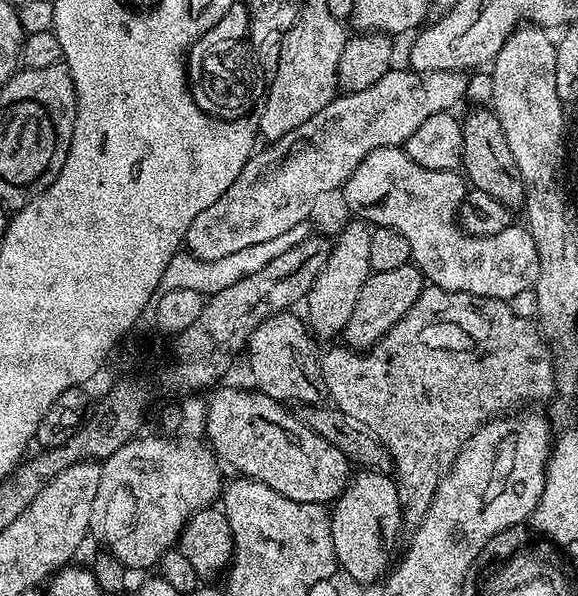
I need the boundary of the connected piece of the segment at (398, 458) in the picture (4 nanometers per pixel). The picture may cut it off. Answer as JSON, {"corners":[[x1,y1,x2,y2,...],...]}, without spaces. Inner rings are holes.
{"corners":[[429,284,418,295,414,307,410,307,410,311,406,311,406,315,402,315,402,319,398,319,398,323,394,323,394,327,390,327,388,334,374,348,357,351,347,348,343,344,336,344,333,349,328,349,325,353,323,350,320,357,320,370,328,388,327,396,335,408,350,415,350,419,358,419,358,423,362,423,362,427,366,427,390,451,396,490,404,516,403,528,408,531,415,531,422,523,422,519,426,519,426,511,430,511,430,503,434,499,434,491,438,491,438,483,442,483,442,479,452,470,452,465,458,459,458,455,465,445,468,444,469,439,486,422,515,410,516,404,524,407,527,406,524,405,527,401,553,400,556,392,553,352,543,332,529,318,519,317,507,300,498,297,475,297,469,293,446,291,439,289,437,285]]}

